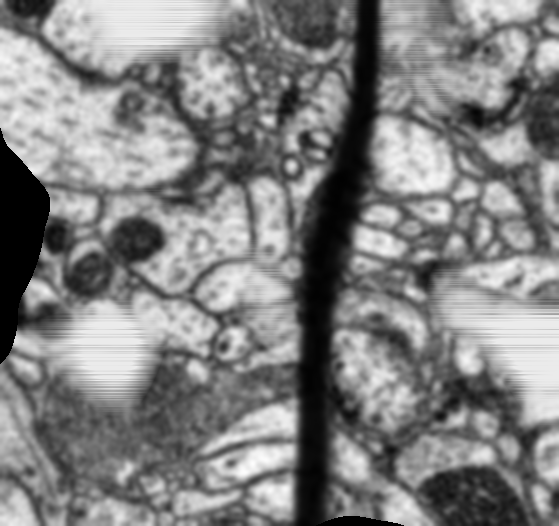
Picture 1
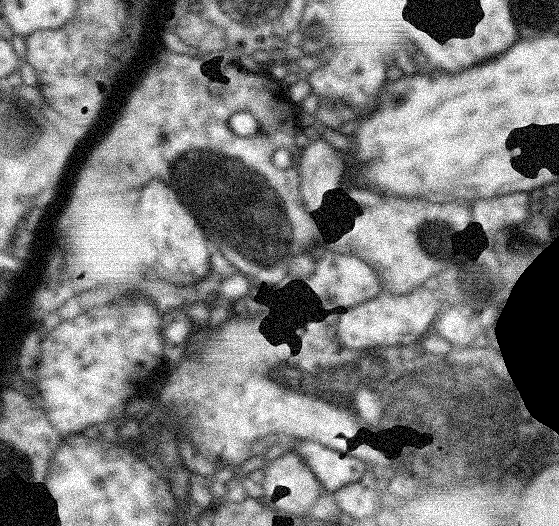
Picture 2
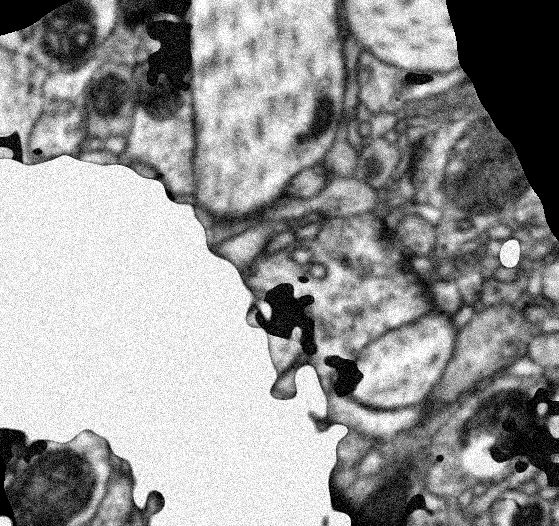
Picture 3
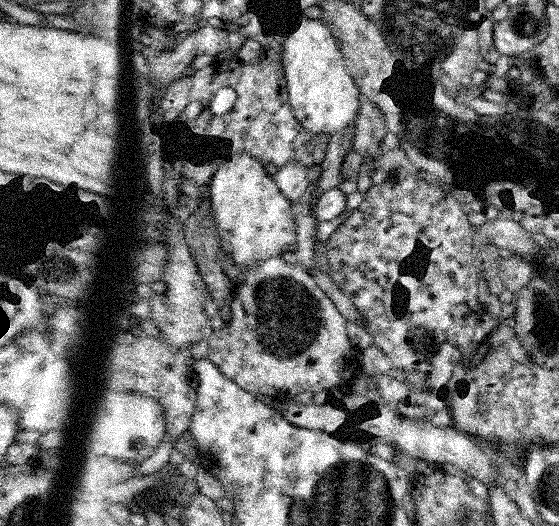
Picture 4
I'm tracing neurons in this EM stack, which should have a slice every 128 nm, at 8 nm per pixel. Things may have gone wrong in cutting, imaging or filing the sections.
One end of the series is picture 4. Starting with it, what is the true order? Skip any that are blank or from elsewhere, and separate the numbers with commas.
4, 3, 2, 1

